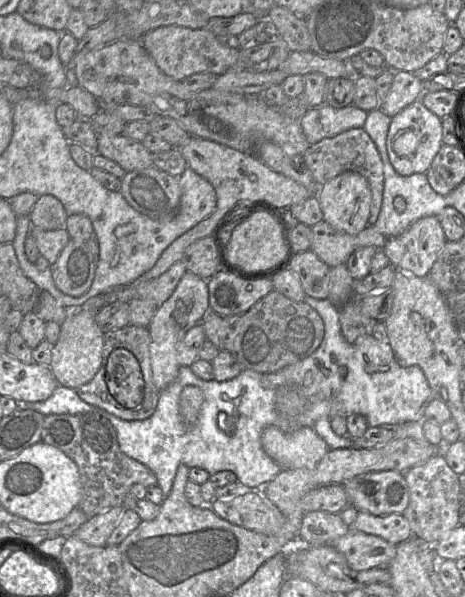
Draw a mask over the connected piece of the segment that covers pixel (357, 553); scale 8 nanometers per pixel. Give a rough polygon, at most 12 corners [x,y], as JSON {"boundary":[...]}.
{"boundary":[[351,530],[331,543],[355,571],[388,567],[396,545]]}

